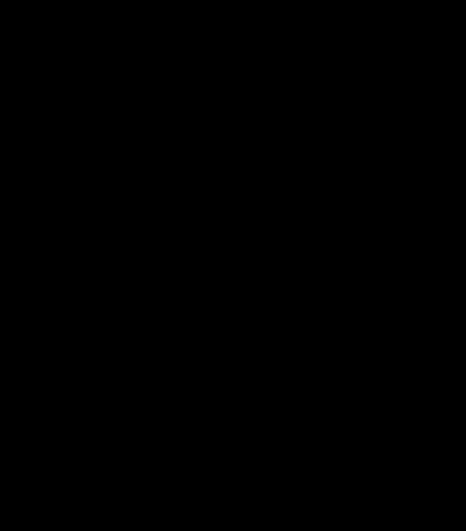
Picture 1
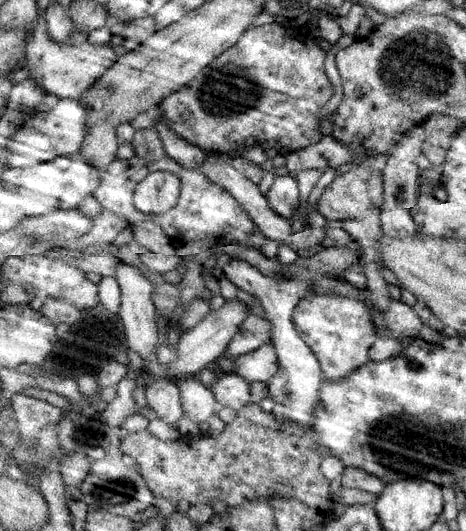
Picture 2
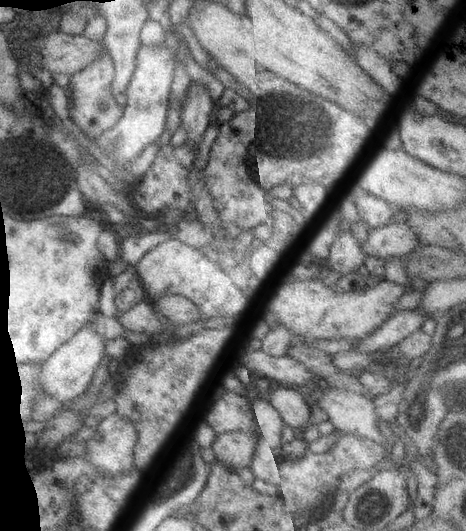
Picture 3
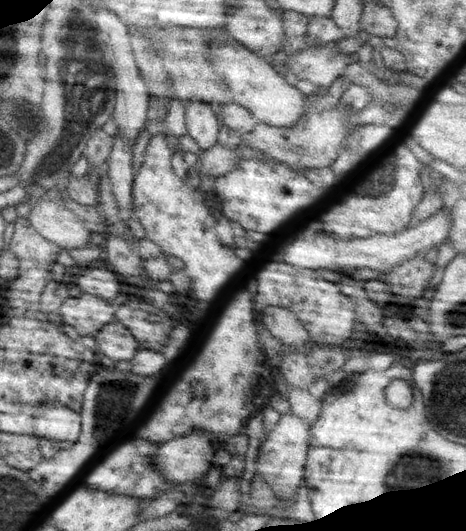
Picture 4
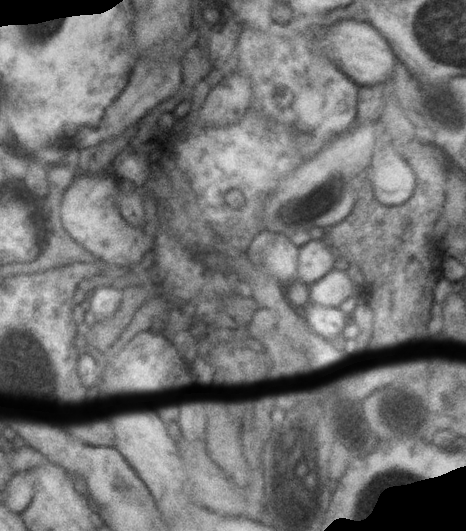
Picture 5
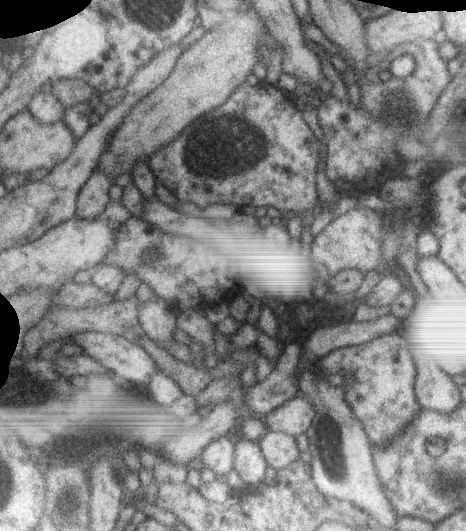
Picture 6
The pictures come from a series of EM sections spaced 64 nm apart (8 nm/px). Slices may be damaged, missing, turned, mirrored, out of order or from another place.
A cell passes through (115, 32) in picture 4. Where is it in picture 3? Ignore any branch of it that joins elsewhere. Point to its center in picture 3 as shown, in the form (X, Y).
(442, 295)

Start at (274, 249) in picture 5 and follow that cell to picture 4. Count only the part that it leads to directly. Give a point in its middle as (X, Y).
(147, 323)

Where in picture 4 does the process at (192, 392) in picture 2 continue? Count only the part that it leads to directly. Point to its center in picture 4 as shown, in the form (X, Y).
(83, 312)

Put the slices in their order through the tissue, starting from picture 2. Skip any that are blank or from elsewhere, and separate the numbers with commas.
2, 6, 5, 3, 4

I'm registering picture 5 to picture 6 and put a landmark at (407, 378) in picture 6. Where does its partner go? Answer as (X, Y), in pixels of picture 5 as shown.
(220, 136)

